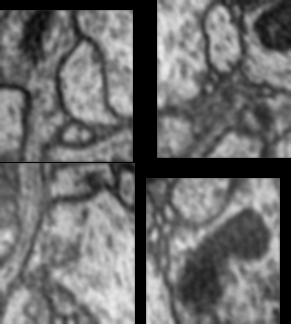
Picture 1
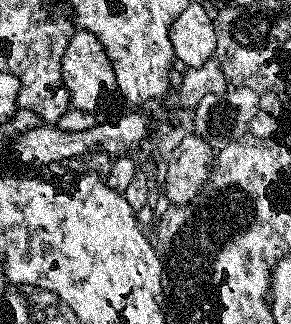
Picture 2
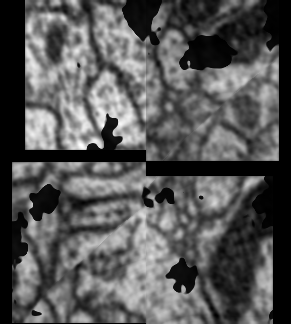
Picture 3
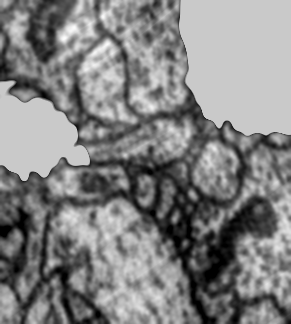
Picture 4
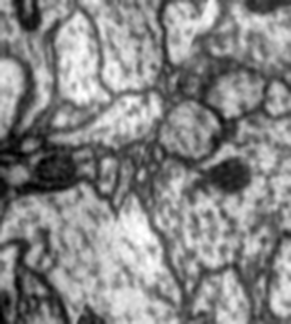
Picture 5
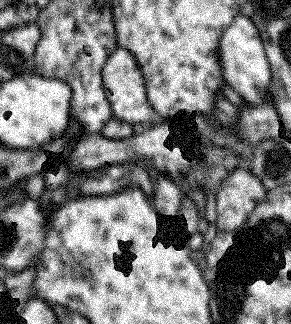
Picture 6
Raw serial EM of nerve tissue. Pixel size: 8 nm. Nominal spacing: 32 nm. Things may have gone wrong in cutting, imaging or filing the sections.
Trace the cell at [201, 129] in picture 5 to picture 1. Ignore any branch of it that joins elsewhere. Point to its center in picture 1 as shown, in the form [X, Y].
[200, 191]

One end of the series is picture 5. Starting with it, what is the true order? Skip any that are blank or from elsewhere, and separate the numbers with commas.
5, 4, 1, 3, 6, 2

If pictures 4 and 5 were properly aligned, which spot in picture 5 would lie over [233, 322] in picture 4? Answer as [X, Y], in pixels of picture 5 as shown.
[200, 290]

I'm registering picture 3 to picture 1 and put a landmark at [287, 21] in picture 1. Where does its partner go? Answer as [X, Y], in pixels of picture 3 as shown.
[254, 31]

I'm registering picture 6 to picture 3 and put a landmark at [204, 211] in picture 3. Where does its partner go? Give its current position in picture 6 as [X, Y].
[221, 221]

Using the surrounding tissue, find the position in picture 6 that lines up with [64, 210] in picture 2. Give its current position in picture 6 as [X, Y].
[105, 227]

